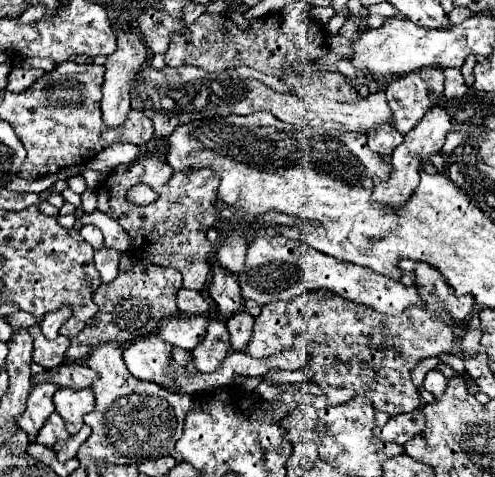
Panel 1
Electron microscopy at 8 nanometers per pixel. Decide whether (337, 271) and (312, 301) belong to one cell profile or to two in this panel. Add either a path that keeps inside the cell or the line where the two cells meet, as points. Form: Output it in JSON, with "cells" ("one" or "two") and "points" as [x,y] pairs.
{"cells":"two","points":[[263,306],[277,300],[288,300],[308,291],[325,289],[355,304],[368,306],[374,311],[386,315],[400,316],[402,313],[405,313]]}

